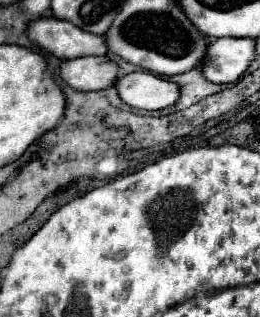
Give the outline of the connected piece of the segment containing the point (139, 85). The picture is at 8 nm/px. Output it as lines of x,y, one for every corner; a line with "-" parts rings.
151,72
125,74
115,80
115,88
125,104
143,110
161,110
173,106
179,98
177,84
171,84

